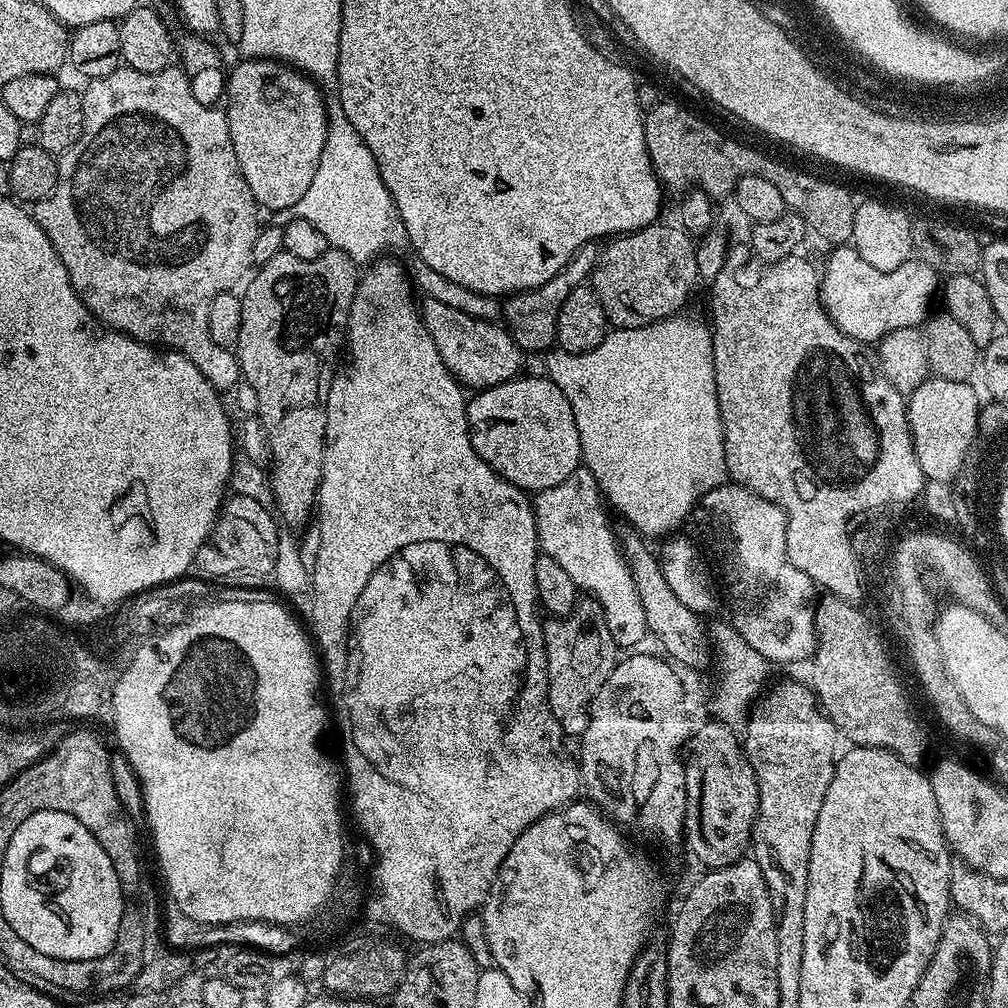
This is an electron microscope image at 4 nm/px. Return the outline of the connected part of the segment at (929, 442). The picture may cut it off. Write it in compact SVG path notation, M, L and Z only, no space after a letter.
M933 375L907 397L908 425L912 431L914 454L918 454L918 466L922 466L922 474L928 480L933 477L944 479L956 472L964 448L972 440L973 424L982 419L980 400L970 385L963 380L947 380Z

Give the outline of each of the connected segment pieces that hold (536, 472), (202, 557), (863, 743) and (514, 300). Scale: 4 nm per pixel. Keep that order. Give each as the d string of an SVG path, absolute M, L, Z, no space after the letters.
M521 374L514 380L507 380L493 388L475 393L468 400L468 433L474 450L502 478L529 494L544 492L558 482L566 482L574 470L581 467L580 439L578 426L574 422L574 410L566 402L566 394L547 375L527 376Z
M229 495L220 505L220 515L212 528L212 535L194 557L195 571L204 576L266 576L275 570L280 534L276 530L277 519L267 507L253 498Z
M824 594L819 597L816 609L816 652L810 659L812 680L810 687L816 694L821 708L828 713L834 722L837 733L844 736L852 746L862 748L888 748L898 754L905 762L913 766L923 765L923 760L930 756L930 750L924 744L924 736L920 736L920 728L912 724L912 716L908 716L908 708L904 708L904 696L900 696L900 688L896 688L897 669L892 669L892 660L880 641L874 625L868 616L855 603L840 600L837 596Z
M589 242L582 245L561 272L550 282L542 286L532 288L529 292L517 292L505 299L502 304L502 320L506 325L509 334L514 338L514 342L525 353L543 354L556 344L556 323L562 302L574 289L581 287L591 277L593 268L596 267L598 248L595 243Z

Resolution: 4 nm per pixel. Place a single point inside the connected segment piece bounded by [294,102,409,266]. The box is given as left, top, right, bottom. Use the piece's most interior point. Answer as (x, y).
(348, 203)

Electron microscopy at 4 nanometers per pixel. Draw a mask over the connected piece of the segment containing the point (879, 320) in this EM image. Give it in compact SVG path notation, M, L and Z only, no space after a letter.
M836 246L831 251L824 268L822 264L820 300L831 320L850 338L865 342L871 342L871 340L879 342L886 334L890 334L890 330L915 328L923 325L929 319L928 307L931 306L935 296L937 299L942 280L936 269L931 268L927 262L913 258L902 262L902 266L898 266L898 270L883 272L882 270L874 270L874 266L870 266L870 262L862 262L862 258L851 246Z

